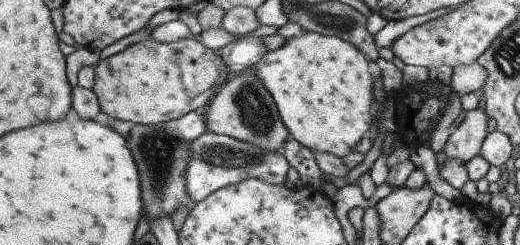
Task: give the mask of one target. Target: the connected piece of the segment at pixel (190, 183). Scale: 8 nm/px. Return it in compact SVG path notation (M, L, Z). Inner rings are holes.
M209 130L201 133L197 139L193 139L187 151L189 151L189 159L183 171L183 179L185 179L183 187L189 199L195 203L222 187L235 185L246 179L260 179L273 185L285 183L288 163L281 151L267 151L257 145L249 145Z

